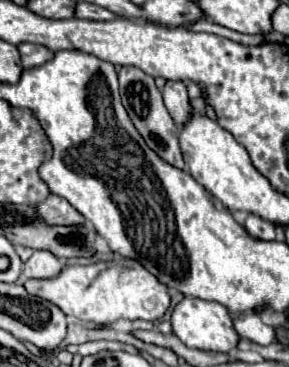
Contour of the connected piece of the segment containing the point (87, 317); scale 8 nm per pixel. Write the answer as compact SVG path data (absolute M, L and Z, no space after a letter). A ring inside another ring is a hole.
M117 257L107 263L91 263L91 265L71 265L65 267L57 277L51 279L25 279L23 287L41 299L57 305L65 315L73 315L81 321L89 321L95 325L113 323L121 319L145 319L155 321L163 317L169 307L169 295L165 285L157 281L143 265L137 261L129 261Z

